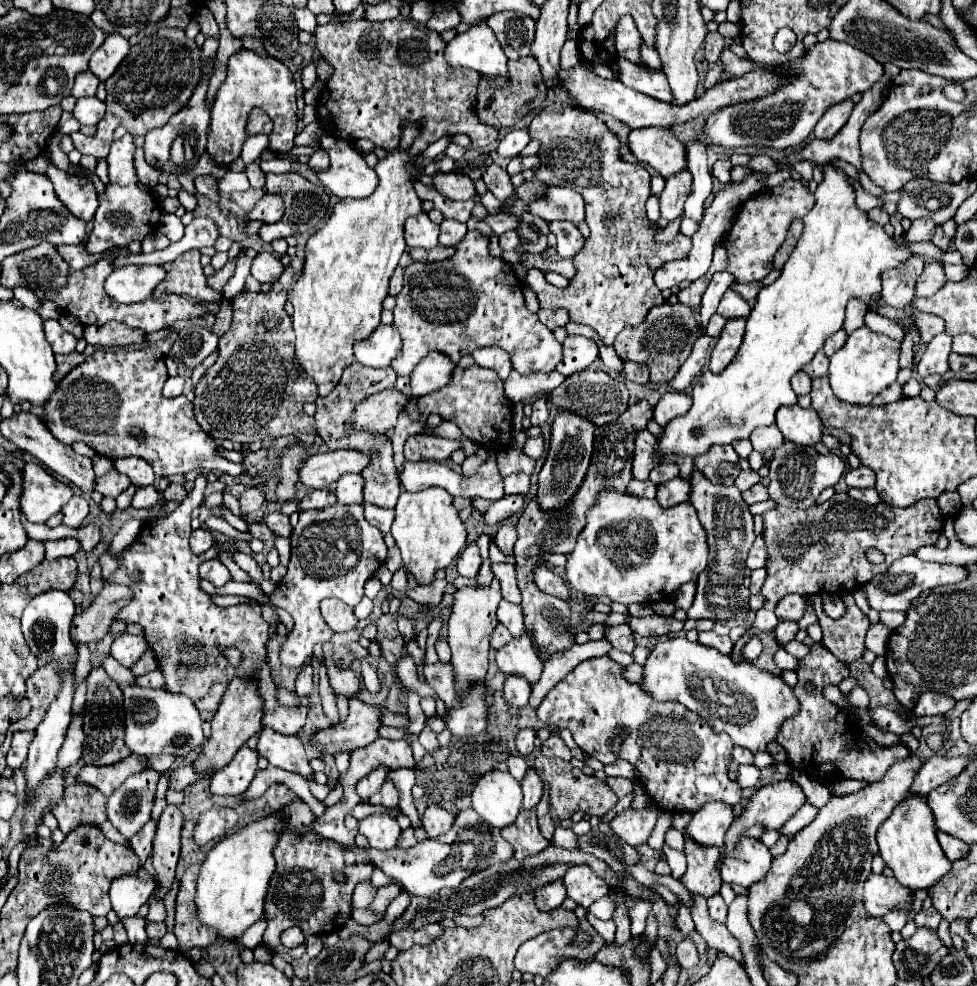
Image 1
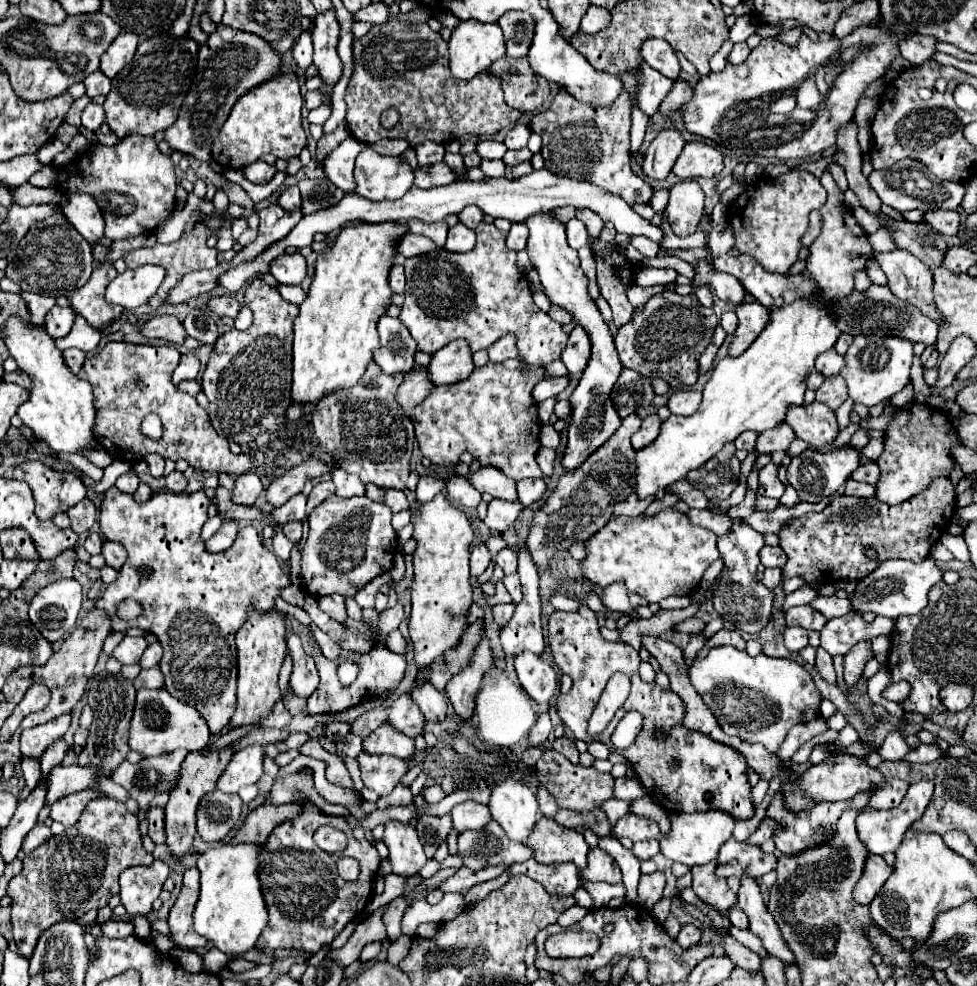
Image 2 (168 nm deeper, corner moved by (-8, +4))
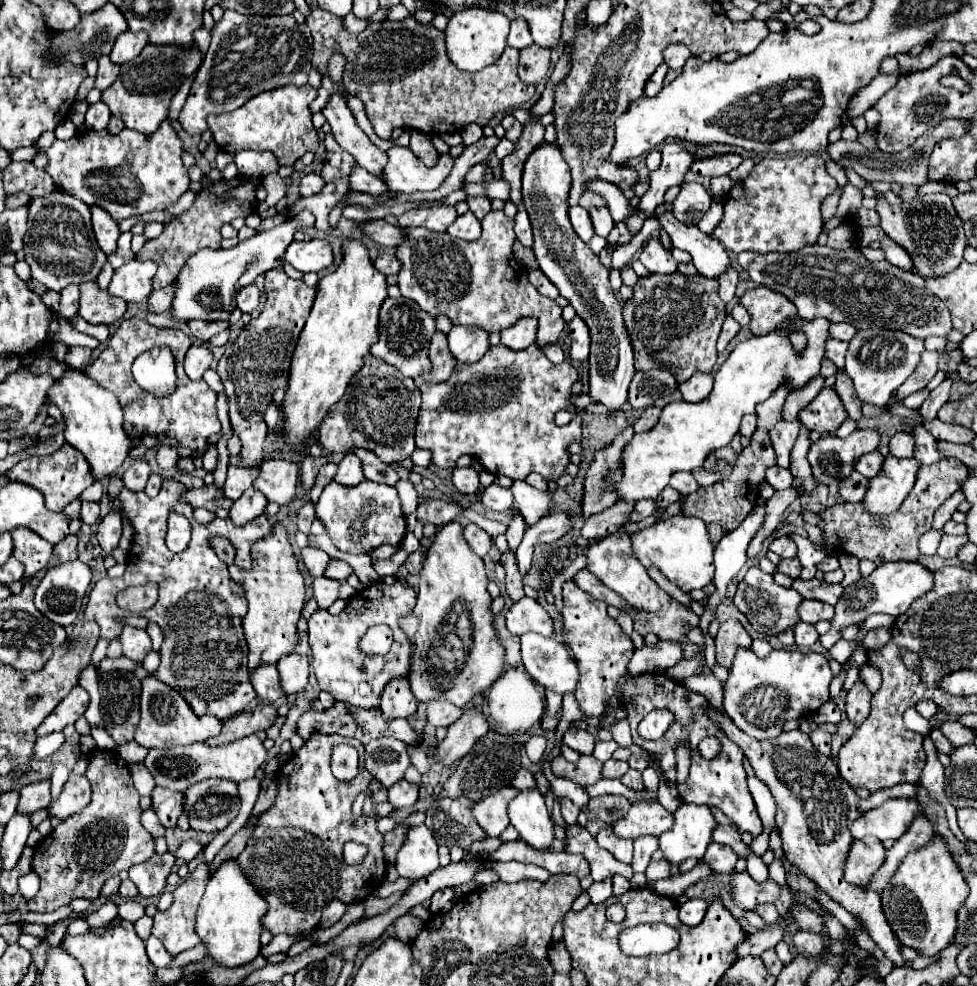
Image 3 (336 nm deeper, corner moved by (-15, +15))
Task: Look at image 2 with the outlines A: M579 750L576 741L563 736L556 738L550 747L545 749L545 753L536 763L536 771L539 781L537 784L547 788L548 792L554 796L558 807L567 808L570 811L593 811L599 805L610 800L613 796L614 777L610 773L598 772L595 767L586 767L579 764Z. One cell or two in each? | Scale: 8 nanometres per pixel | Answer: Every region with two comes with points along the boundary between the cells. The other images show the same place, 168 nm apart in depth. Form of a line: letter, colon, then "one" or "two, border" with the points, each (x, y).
A: two, border (549, 747), (555, 749), (573, 763), (578, 764)

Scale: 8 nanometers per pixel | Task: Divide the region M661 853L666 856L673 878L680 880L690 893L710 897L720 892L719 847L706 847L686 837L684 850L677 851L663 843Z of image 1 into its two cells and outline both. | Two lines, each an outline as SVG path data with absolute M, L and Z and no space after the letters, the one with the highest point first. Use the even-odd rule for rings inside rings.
M685 838L686 871L680 881L690 893L710 897L720 892L722 885L718 863L722 857L719 847L706 847Z
M663 843L661 853L666 856L666 862L671 867L673 878L680 880L686 871L686 857L683 851L674 850L670 848L667 843Z

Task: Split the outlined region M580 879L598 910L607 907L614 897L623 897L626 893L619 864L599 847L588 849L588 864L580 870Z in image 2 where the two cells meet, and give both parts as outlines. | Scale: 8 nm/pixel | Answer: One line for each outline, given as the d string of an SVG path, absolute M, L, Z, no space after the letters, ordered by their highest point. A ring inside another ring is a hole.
M590 848L588 849L588 864L580 870L580 879L583 882L607 882L615 885L622 883L621 868L602 848Z
M582 882L582 887L585 888L594 901L594 908L605 908L608 906L611 899L614 897L623 897L626 893L623 883L609 884L605 882Z

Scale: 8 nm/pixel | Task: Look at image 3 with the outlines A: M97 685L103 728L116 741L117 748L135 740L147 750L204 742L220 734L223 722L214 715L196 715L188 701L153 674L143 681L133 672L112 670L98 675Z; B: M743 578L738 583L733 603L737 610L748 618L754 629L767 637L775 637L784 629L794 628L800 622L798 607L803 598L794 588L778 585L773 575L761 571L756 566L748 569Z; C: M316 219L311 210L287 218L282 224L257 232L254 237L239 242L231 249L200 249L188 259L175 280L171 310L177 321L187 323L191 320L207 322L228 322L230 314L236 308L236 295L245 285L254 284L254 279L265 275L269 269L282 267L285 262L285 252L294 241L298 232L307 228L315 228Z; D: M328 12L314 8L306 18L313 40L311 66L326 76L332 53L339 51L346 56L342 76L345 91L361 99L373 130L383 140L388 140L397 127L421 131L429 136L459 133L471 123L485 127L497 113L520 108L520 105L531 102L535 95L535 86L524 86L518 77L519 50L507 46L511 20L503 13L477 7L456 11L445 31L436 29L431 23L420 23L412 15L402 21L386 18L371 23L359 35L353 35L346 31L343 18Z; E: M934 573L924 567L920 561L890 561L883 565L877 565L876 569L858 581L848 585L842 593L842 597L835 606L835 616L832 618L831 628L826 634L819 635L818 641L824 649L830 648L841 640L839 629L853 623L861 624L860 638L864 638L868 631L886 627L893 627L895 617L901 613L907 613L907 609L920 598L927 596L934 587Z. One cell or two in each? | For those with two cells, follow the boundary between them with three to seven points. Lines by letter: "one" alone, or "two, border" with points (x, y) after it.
A: two, border (141, 681), (139, 696), (140, 717), (135, 726), (133, 739)
B: one
C: one
D: two, border (444, 31), (447, 56), (464, 71), (476, 71), (495, 62), (507, 46)
E: two, border (894, 617), (887, 613), (873, 612), (861, 624)

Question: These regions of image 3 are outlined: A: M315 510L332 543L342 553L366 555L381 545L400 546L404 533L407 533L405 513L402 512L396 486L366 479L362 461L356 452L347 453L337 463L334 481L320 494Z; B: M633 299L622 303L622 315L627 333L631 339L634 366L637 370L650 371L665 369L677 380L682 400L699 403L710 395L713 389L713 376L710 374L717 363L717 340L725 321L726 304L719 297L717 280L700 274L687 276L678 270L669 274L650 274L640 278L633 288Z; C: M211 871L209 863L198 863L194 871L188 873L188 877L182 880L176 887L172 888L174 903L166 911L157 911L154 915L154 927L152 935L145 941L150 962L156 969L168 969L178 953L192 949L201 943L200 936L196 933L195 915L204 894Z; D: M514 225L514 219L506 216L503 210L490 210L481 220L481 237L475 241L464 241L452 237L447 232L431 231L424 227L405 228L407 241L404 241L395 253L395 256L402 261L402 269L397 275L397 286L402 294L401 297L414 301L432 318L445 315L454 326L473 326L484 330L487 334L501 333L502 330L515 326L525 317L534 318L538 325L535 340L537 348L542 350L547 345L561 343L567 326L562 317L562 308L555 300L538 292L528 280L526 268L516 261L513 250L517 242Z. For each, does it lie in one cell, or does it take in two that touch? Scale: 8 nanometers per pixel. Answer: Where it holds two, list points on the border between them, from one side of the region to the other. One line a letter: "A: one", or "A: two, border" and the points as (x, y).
A: two, border (366, 479), (354, 485), (344, 485), (334, 481)
B: two, border (709, 373), (696, 371), (679, 384)
C: two, border (152, 935), (163, 945), (174, 956)
D: one

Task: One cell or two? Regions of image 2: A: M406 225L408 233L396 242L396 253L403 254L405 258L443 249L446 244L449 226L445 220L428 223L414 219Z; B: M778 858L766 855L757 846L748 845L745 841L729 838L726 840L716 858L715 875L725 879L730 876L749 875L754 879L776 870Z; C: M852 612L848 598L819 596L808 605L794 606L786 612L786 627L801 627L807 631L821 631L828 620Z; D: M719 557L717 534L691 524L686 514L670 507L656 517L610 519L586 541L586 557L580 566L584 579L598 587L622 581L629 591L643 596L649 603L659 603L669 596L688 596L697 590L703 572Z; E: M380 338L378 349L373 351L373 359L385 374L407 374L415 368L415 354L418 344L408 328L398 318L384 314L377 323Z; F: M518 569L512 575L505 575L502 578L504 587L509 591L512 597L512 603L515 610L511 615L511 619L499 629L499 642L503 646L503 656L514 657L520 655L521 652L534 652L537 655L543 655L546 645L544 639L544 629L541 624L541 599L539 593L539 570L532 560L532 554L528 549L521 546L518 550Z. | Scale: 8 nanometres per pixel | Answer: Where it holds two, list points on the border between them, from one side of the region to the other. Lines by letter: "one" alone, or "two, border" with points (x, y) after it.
A: two, border (408, 232), (425, 235), (439, 248)
B: one
C: two, border (808, 606), (816, 609), (827, 620)
D: one
E: one
F: two, border (517, 571), (521, 588), (521, 599), (515, 605)

